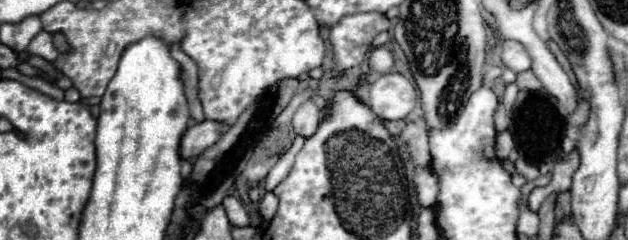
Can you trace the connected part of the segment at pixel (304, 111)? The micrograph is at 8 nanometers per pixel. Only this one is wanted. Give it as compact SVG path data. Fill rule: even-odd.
M307 100L305 104L299 106L299 110L295 112L295 118L293 118L293 126L295 126L295 132L305 138L315 134L317 126L319 126L319 108L315 106L313 100Z

